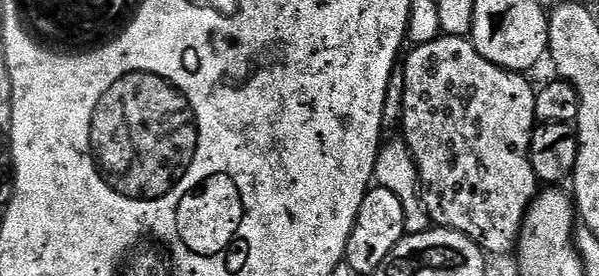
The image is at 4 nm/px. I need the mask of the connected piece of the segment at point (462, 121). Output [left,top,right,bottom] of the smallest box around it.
[401,37,540,255]

